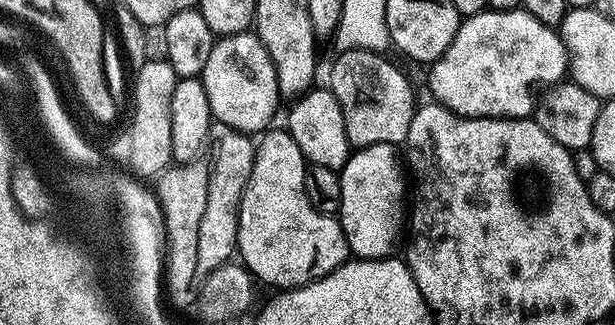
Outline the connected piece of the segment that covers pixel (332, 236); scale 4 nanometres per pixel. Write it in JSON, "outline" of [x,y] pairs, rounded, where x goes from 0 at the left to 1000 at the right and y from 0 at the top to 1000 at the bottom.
{"outline":[[[459,391],[428,406],[387,640],[385,788],[393,788],[392,812],[421,868],[447,877],[452,895],[486,889],[532,852],[571,788],[551,671],[507,637],[498,585],[499,517],[498,480],[472,406]]]}

